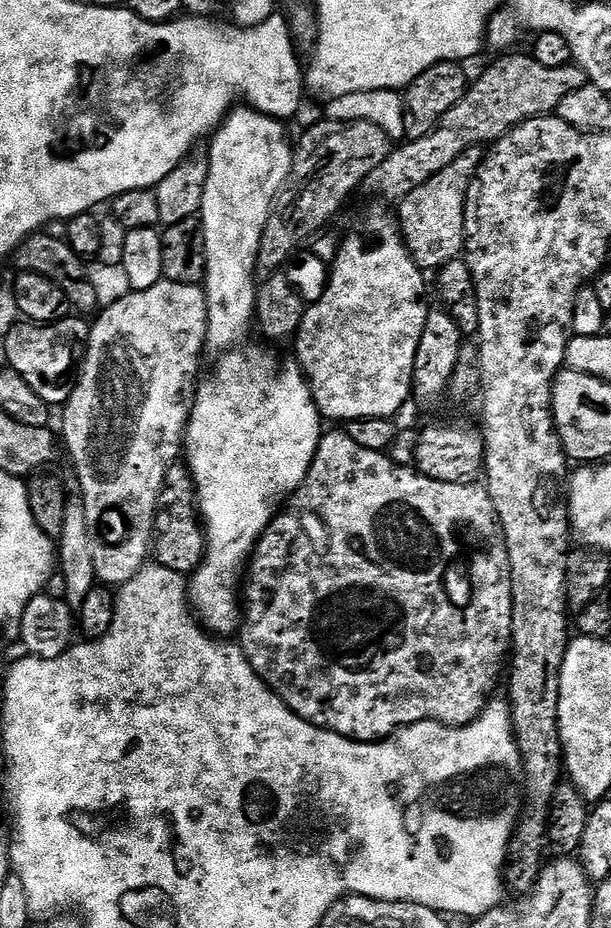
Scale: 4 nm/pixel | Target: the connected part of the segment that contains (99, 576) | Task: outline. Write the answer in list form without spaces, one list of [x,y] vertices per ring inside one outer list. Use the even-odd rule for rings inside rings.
[[[162,279],[150,286],[150,290],[129,291],[127,295],[95,317],[96,324],[94,320],[88,333],[80,376],[62,408],[62,444],[68,447],[76,476],[80,479],[90,555],[94,557],[96,579],[104,586],[130,582],[130,578],[149,563],[160,493],[164,490],[169,468],[182,456],[194,389],[198,384],[196,371],[200,368],[200,355],[206,352],[208,339],[208,298],[200,284],[179,284]]]

